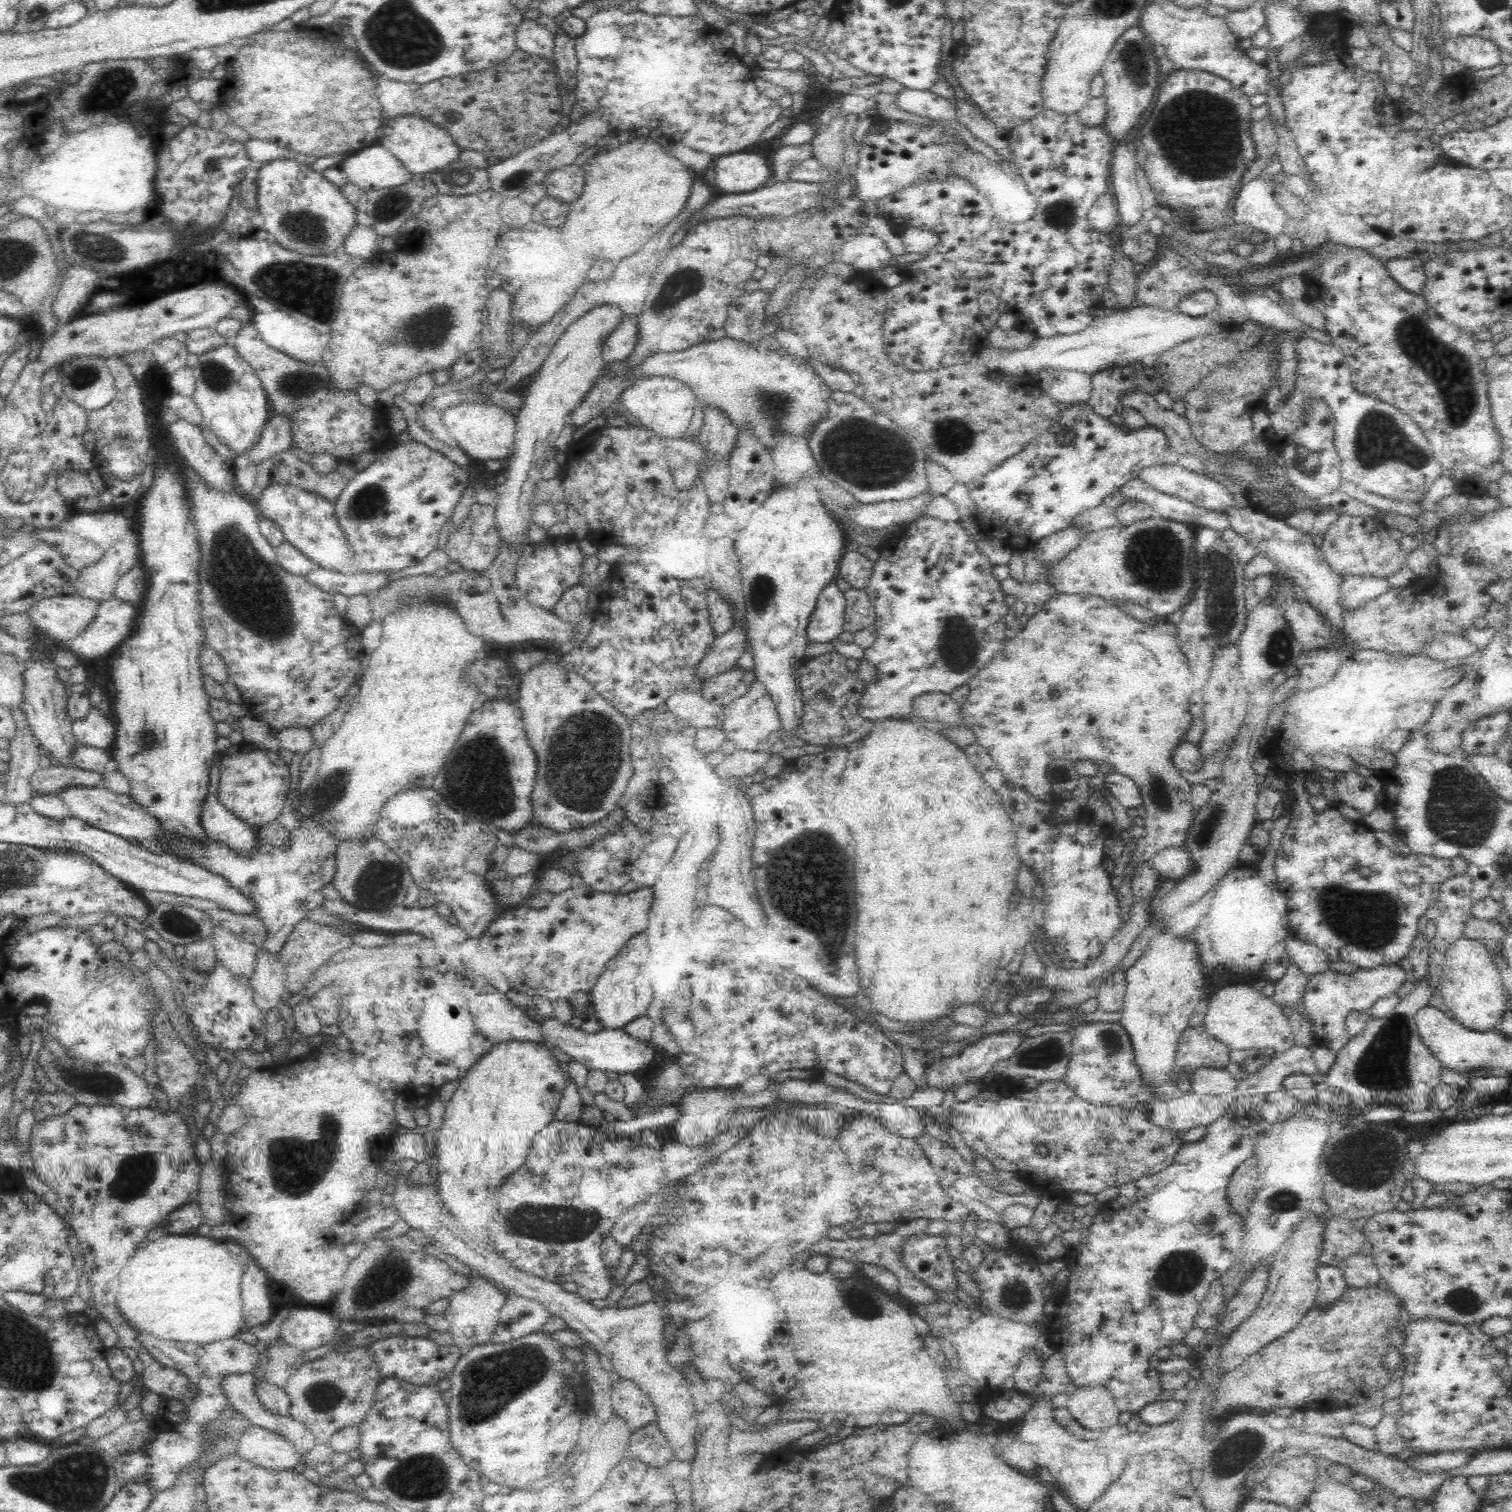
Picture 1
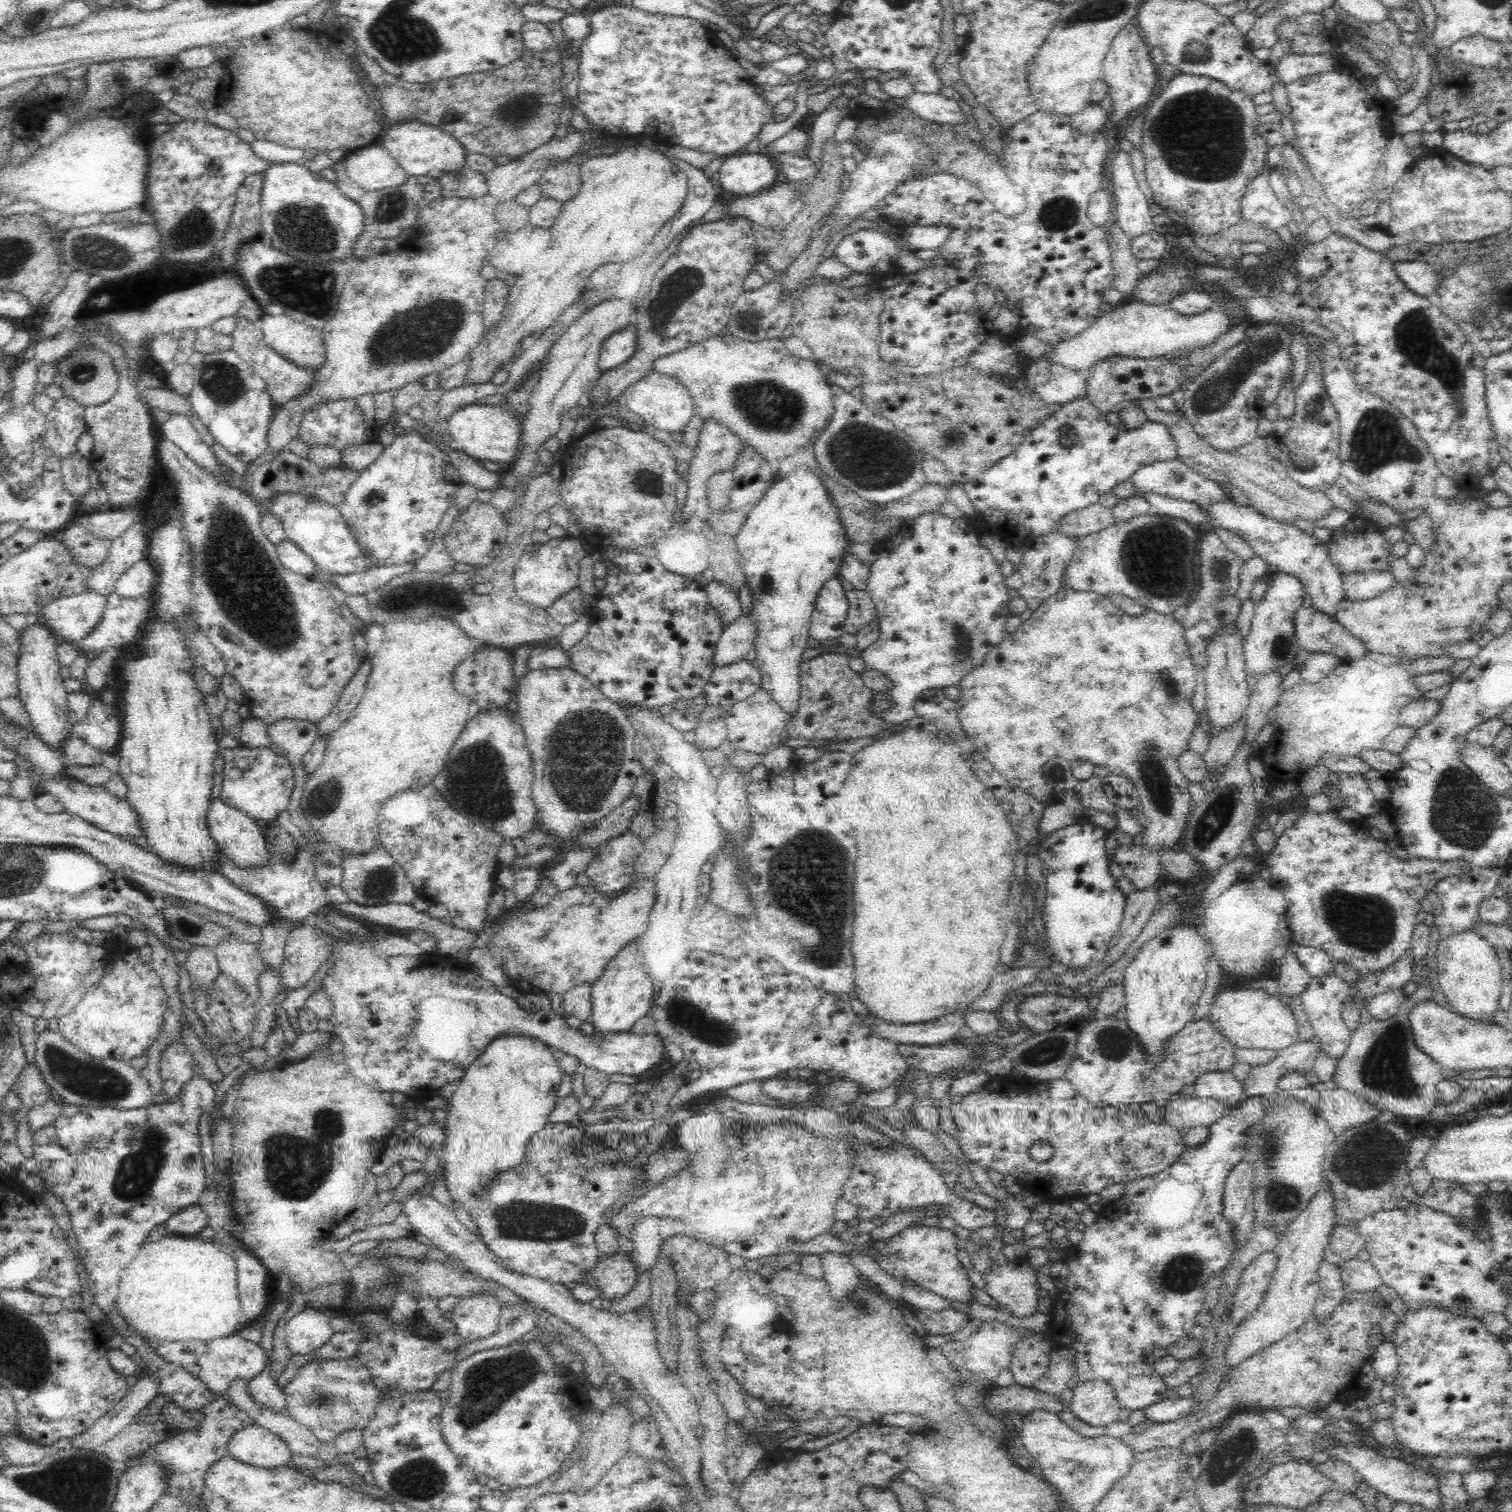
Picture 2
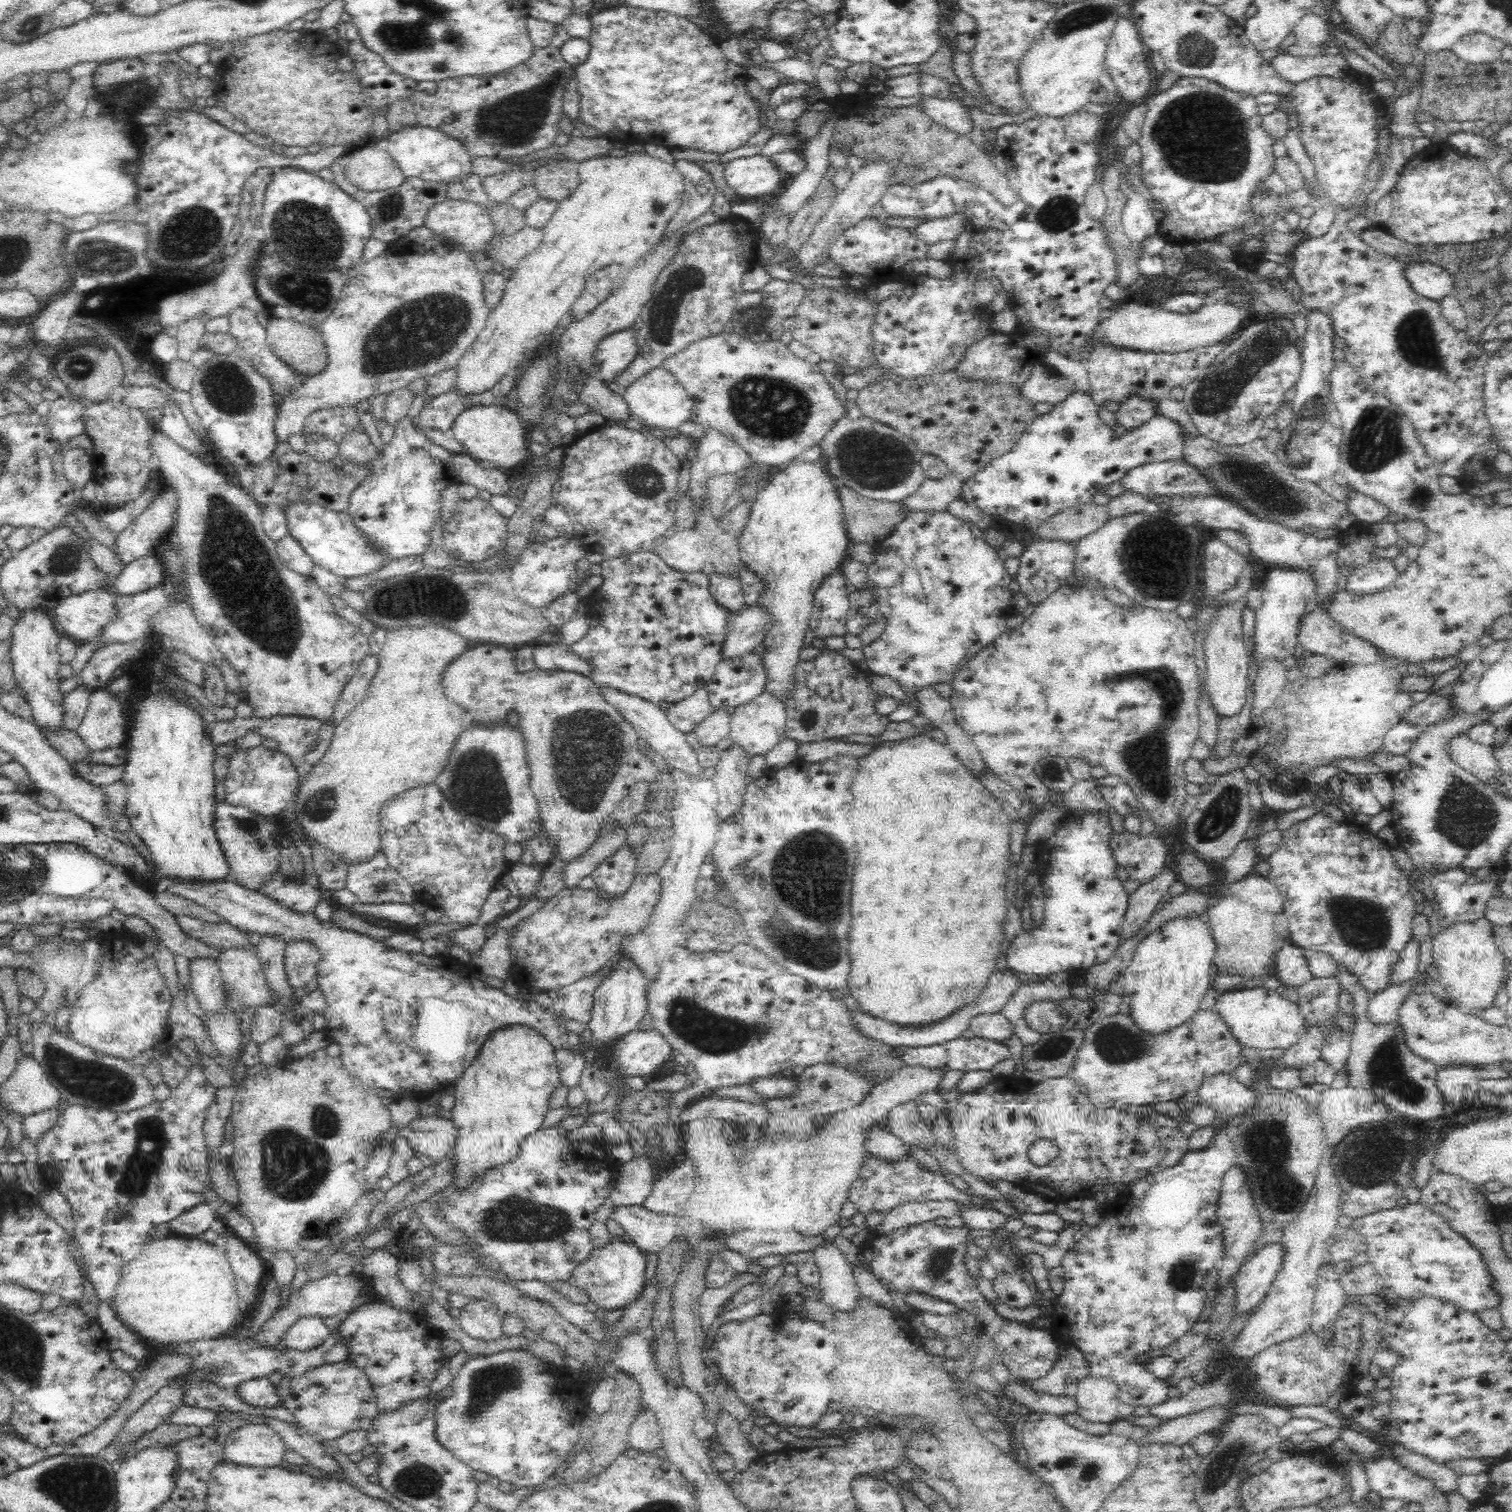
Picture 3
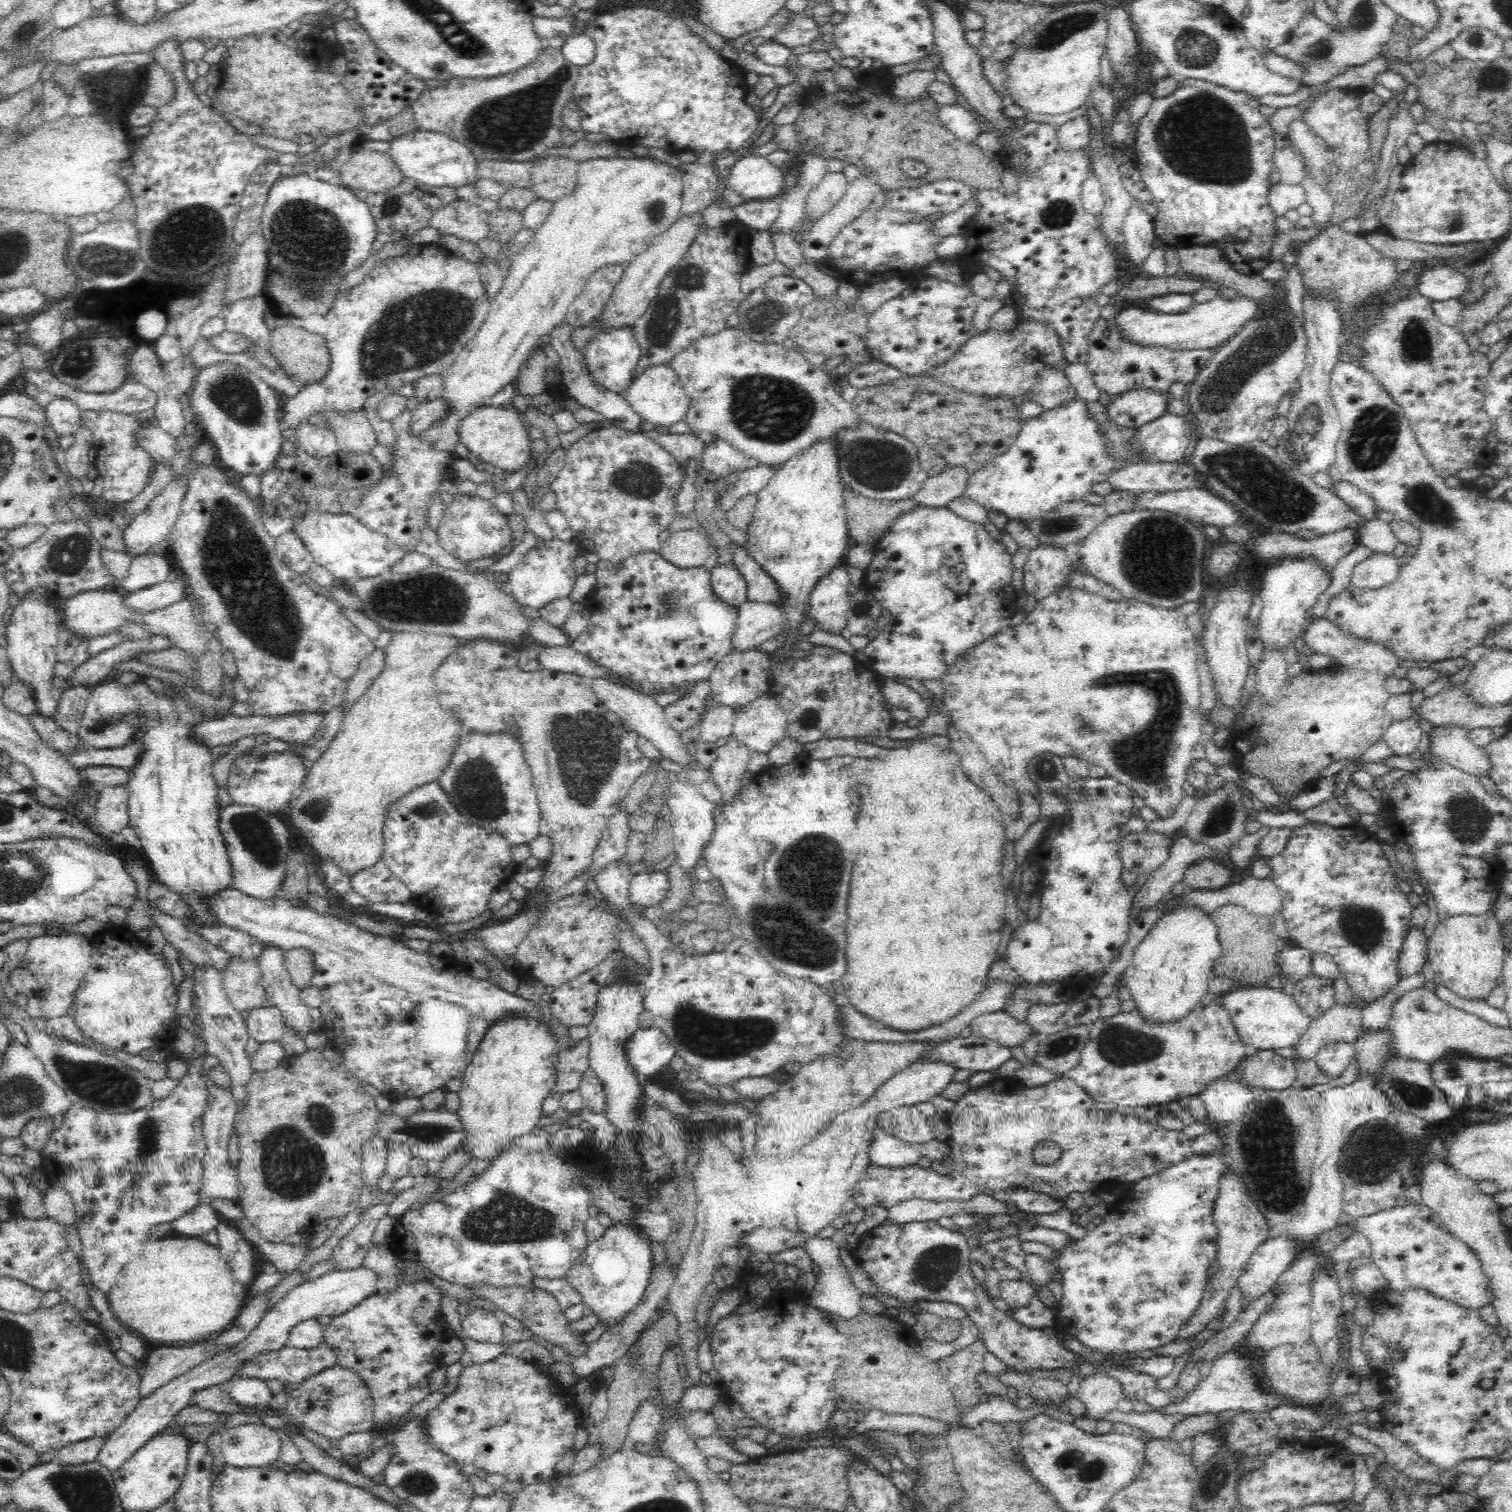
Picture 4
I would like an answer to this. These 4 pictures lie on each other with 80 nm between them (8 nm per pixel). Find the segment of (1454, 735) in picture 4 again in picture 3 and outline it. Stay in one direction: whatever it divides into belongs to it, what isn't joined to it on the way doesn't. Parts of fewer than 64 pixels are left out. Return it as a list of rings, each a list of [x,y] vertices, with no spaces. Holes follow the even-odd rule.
[[[1462,733],[1450,740],[1449,753],[1454,764],[1470,771],[1483,783],[1490,786],[1493,783],[1503,784],[1499,778],[1501,770],[1491,744],[1474,742],[1466,733]]]

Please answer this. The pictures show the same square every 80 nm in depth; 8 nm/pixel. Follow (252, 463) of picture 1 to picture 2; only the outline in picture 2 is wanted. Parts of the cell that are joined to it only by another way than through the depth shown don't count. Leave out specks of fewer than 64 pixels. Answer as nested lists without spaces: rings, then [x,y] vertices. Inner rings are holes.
[[[491,194],[469,198],[444,196],[422,208],[416,230],[420,230],[422,248],[414,252],[394,252],[391,246],[363,260],[356,261],[338,304],[335,315],[323,330],[325,360],[315,374],[309,393],[278,407],[268,424],[266,452],[280,452],[296,446],[297,430],[302,414],[322,400],[354,398],[367,402],[379,392],[402,388],[426,375],[441,373],[470,354],[481,340],[482,310],[486,280],[480,276],[488,250],[494,248],[501,235],[496,209],[499,201]]]

